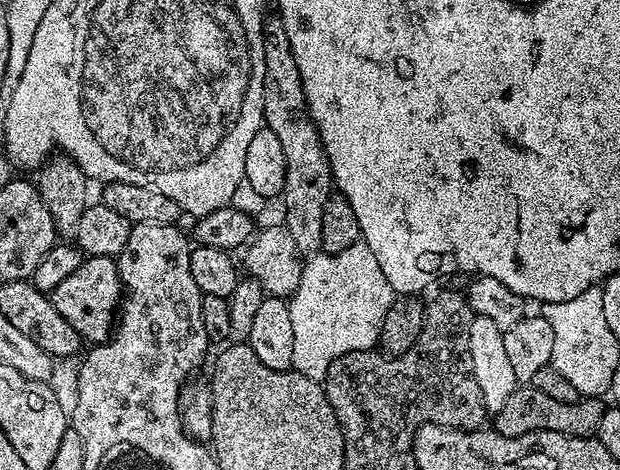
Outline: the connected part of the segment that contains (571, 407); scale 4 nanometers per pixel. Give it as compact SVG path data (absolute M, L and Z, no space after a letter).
M529 384L519 385L518 389L508 396L507 402L492 416L492 429L500 436L524 436L528 432L560 432L564 436L589 438L597 435L598 425L604 409L603 399L598 396L582 396L572 404L560 404L544 392Z

